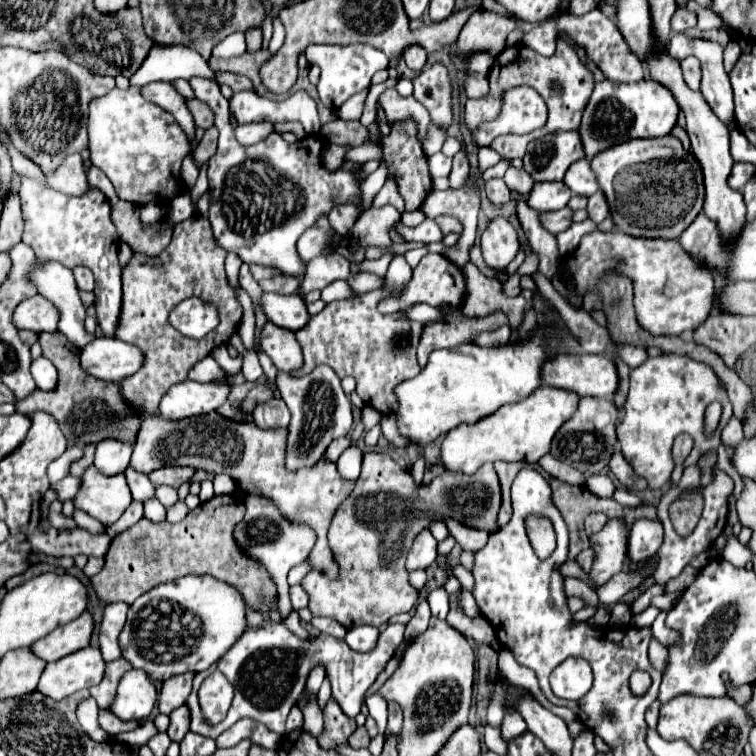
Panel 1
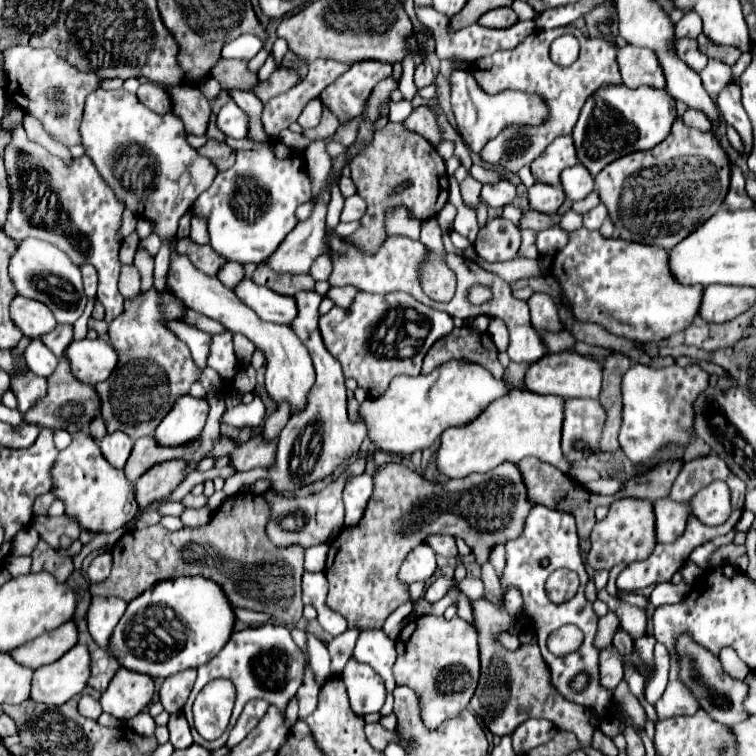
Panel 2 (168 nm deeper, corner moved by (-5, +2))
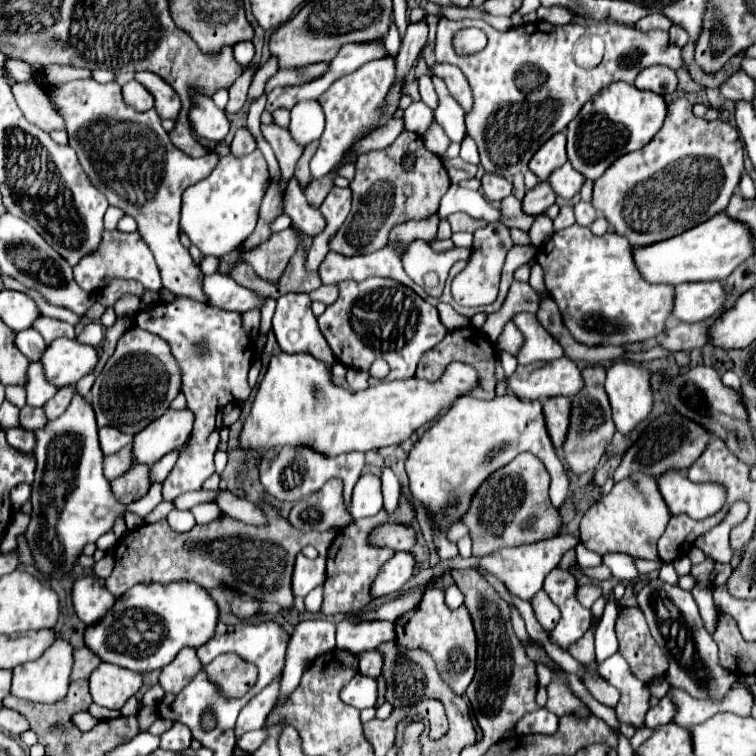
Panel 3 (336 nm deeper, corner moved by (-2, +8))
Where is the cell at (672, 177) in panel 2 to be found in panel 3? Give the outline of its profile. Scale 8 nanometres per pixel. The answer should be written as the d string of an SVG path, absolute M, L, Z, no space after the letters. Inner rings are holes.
M685 98L671 102L665 124L657 136L645 148L617 158L609 170L595 180L593 208L601 212L609 226L617 234L625 236L633 246L649 246L653 242L667 240L709 220L727 208L731 194L737 190L743 174L743 144L737 128L723 120L701 120L691 112L691 108L693 104Z

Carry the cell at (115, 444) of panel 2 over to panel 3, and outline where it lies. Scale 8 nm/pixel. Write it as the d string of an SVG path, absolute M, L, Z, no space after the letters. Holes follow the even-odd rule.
M113 426L99 428L99 442L101 442L101 450L103 450L105 456L119 452L119 450L121 450L125 444L129 444L131 440L133 440L133 436L123 434L123 432L119 432L117 428L113 428Z

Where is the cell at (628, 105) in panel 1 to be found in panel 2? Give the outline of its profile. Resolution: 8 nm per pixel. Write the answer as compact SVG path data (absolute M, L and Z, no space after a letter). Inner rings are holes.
M624 84L600 88L596 94L592 94L592 98L588 98L574 126L572 136L578 162L584 164L592 176L596 176L620 156L658 146L670 134L674 118L676 100L666 90L652 90L650 86L632 90Z

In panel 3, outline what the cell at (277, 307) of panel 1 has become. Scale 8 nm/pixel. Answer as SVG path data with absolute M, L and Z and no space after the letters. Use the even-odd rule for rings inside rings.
M211 274L205 276L203 290L209 298L211 306L217 306L221 310L233 310L233 312L247 312L247 310L261 310L265 306L265 296L259 296L251 292L249 288L237 284L227 274Z

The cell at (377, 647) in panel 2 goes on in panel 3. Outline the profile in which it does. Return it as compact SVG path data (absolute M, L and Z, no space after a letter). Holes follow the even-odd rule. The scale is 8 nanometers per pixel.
M373 648L373 650L363 650L357 654L359 658L359 672L361 674L367 674L367 676L373 676L377 678L381 674L381 668L383 668L383 654Z

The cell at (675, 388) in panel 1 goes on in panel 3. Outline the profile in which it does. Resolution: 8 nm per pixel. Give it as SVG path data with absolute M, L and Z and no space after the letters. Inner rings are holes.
M615 362L607 370L607 380L605 380L605 390L611 400L613 408L613 422L621 434L631 434L643 420L647 420L649 412L653 410L653 392L651 392L651 372L643 366L637 366L633 362Z

